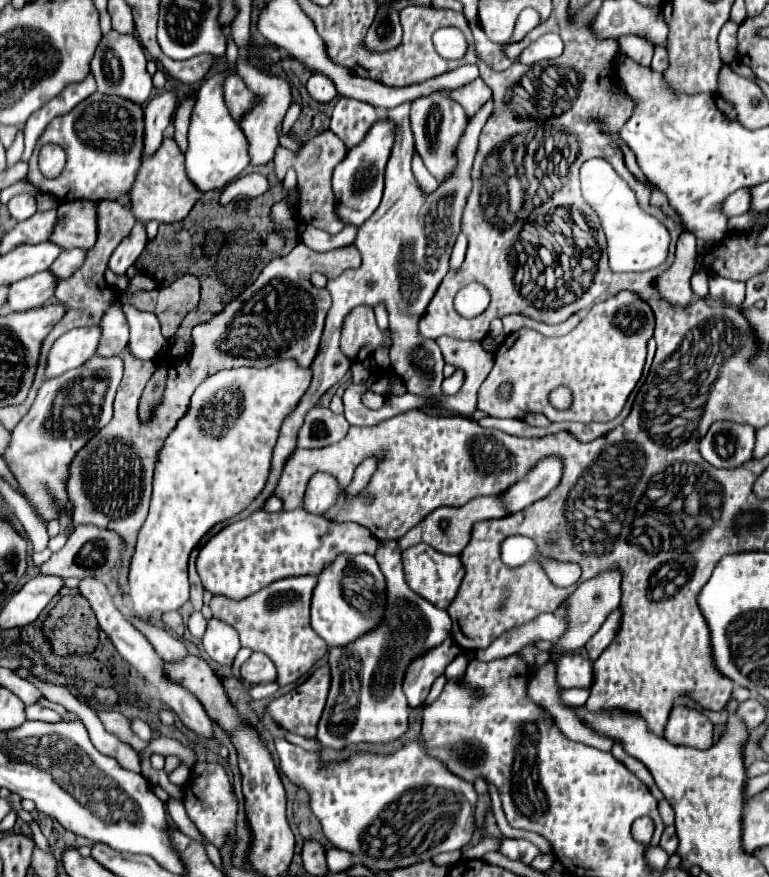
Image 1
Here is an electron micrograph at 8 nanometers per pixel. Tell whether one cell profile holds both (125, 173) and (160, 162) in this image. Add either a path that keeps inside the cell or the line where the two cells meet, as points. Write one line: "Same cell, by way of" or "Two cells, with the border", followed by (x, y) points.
Two cells, with the border (129, 194), (130, 190), (133, 188), (137, 173), (139, 172), (142, 162)

